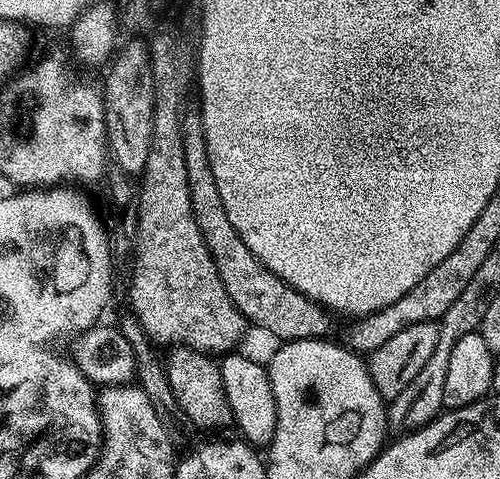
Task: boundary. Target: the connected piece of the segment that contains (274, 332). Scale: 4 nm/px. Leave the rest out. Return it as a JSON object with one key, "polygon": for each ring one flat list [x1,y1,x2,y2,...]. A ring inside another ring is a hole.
{"polygon":[[195,203,193,217,197,221,197,229,201,229,201,237,213,257,213,265,217,265,217,273,221,277,221,285,225,285,225,293,233,301,233,305,247,320,248,324,268,331,275,341,293,339,325,339,332,333,332,312,322,307,317,301,305,297,297,289,290,287,277,273,273,273,256,255,249,245,241,241,237,229,229,221,229,213,225,213,223,203]]}

